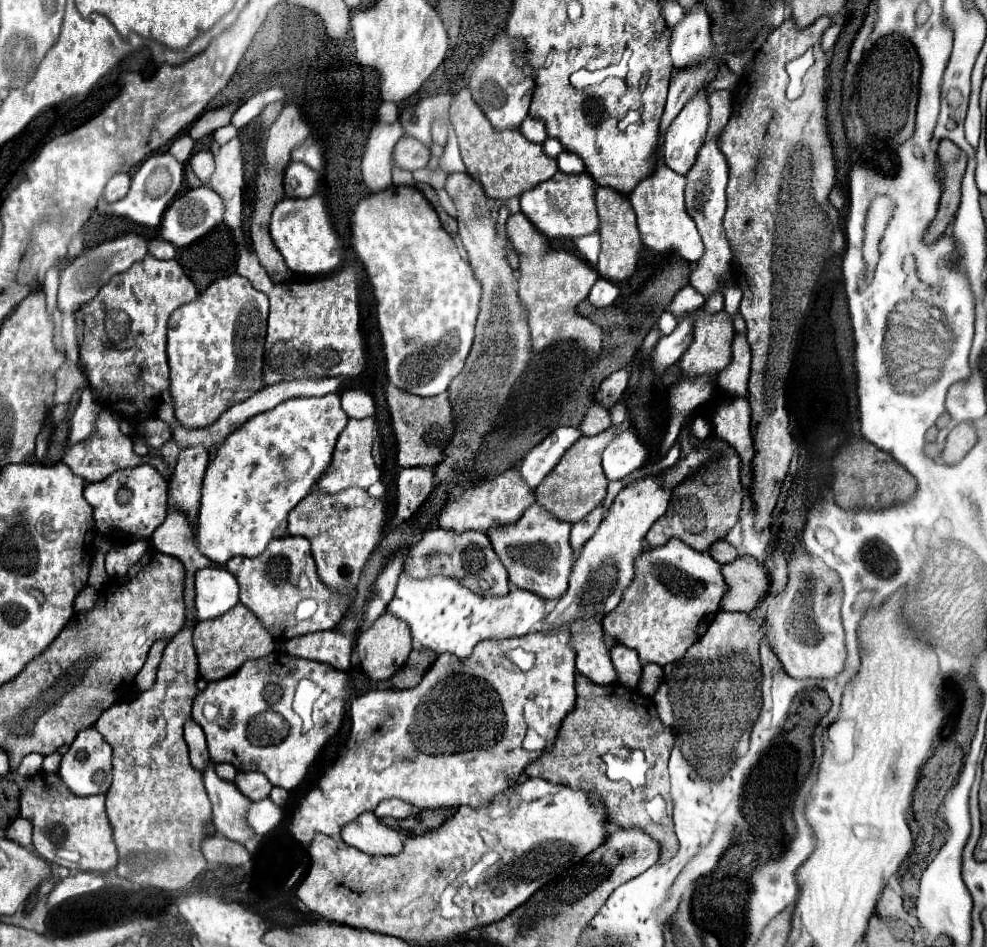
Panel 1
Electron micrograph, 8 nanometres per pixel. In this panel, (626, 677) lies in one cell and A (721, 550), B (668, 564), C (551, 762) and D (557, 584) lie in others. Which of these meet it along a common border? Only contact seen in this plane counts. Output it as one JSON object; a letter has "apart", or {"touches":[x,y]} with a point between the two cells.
{"A":"apart","B":{"touches":[631,648]},"C":{"touches":[626,686]},"D":"apart"}

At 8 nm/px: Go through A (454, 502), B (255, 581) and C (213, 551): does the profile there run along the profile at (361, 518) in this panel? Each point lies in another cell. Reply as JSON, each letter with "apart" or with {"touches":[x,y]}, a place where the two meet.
{"A":"apart","B":{"touches":[316,567]},"C":{"touches":[294,507]}}

